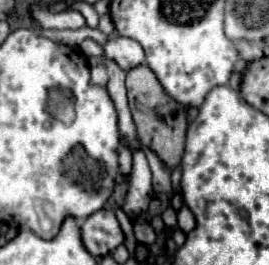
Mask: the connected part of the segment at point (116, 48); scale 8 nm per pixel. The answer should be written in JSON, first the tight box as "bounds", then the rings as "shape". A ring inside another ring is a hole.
{"bounds":[103,37,145,71],"shape":[[[113,37],[103,43],[103,57],[113,59],[123,71],[129,71],[145,61],[143,47],[129,37]]]}

